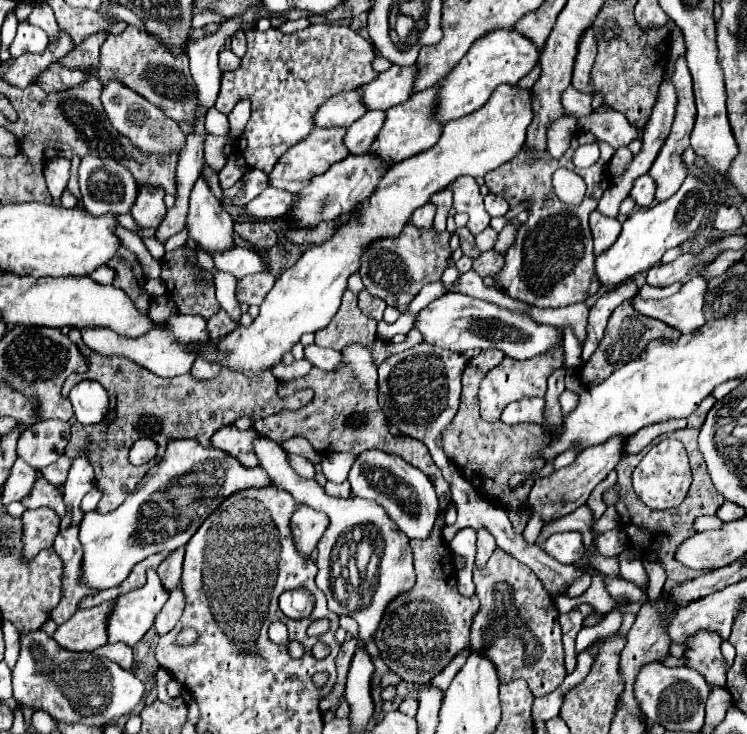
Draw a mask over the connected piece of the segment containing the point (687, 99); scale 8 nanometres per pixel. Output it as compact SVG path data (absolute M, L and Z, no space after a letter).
M680 58L680 60L674 64L672 84L674 84L676 96L678 96L672 132L670 132L670 136L668 136L668 140L664 142L664 146L662 146L656 162L652 164L652 168L650 168L650 172L648 172L648 174L654 178L654 182L656 182L656 200L658 200L658 202L664 202L664 200L668 200L672 194L676 194L678 188L682 186L684 178L686 178L686 166L684 166L684 162L682 162L682 152L684 152L684 148L690 146L690 132L692 132L694 120L696 120L696 106L694 106L694 94L692 94L692 76L690 76L690 70L688 70L688 64L686 64L684 58Z

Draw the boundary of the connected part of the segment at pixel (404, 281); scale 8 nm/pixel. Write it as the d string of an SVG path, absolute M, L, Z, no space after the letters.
M406 224L402 234L394 240L374 242L368 252L364 252L364 262L360 268L360 278L366 290L384 300L388 306L406 312L414 296L420 292L424 284L438 282L442 272L448 268L448 260L452 258L450 250L450 232L432 230L416 230L412 224Z

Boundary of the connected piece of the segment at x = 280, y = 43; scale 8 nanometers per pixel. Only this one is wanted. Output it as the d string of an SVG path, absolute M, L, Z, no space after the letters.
M312 24L306 30L288 35L272 27L266 32L253 29L245 32L245 35L248 52L242 58L238 70L222 74L222 90L216 102L216 110L230 114L240 100L252 102L252 116L236 140L236 152L246 160L248 168L260 168L268 174L268 170L272 170L276 164L276 158L280 158L280 154L284 154L292 142L300 142L300 138L306 138L312 132L312 114L320 102L326 102L340 92L356 90L364 82L376 78L376 72L370 66L374 50L370 42L366 42L360 34L352 32L348 26L338 24Z

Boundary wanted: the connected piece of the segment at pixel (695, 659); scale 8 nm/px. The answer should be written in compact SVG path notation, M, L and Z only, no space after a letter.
M698 630L686 640L686 668L692 668L704 676L710 686L726 684L726 662L720 652L722 636L710 630Z

